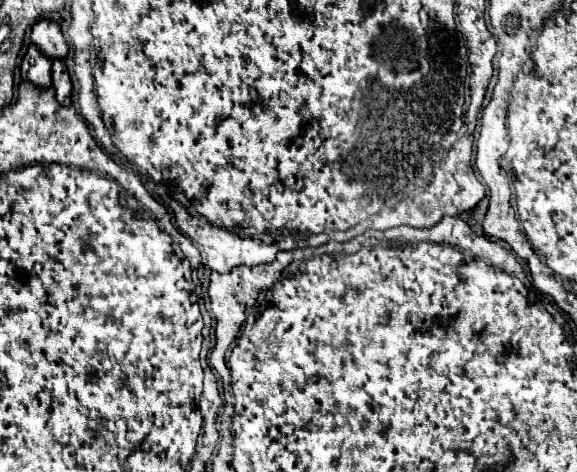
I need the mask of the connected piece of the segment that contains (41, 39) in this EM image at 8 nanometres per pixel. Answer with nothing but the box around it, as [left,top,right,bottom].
[32,22,68,60]

